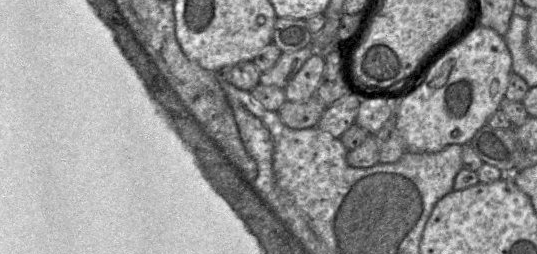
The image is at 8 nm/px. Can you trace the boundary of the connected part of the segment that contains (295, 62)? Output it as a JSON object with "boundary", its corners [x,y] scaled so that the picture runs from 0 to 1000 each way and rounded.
{"boundary":[[[581,177],[547,205],[527,205],[503,276],[486,287],[482,327],[529,350],[585,209],[587,193]]]}

